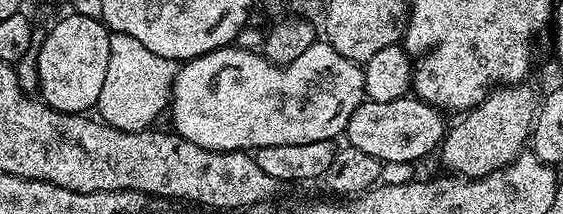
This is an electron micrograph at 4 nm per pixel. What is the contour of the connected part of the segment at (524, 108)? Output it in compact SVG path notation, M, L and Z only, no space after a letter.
M494 89L489 92L480 106L473 108L455 127L450 126L440 148L439 156L445 162L446 172L456 173L461 177L478 179L480 175L489 175L501 167L515 161L517 156L526 150L531 139L533 121L537 117L539 106L538 96L529 91L515 91L519 89Z

